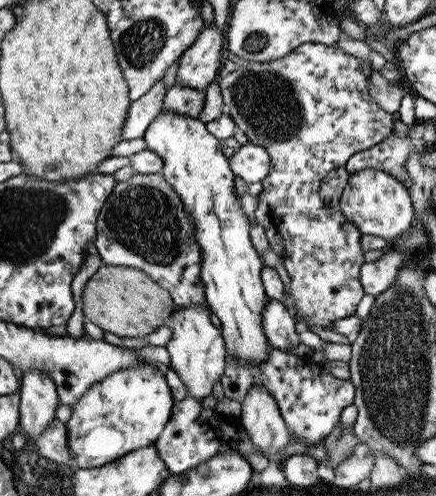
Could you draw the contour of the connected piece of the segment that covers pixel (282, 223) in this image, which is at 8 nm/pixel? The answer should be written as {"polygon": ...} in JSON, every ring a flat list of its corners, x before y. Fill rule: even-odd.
{"polygon":[[308,42,293,49,293,52,285,55,283,58,269,62,249,61,247,66,239,66,239,69,221,75,219,82,225,112,231,115,231,118,235,121,235,126,243,130,247,135,249,143,263,146,267,149,267,153,269,153,269,157,271,157,271,163,273,163,273,170,267,172,269,176,261,180,263,190,261,190,258,198,259,202,262,200,263,202,267,202,271,209,270,214,273,225,283,239,284,255,281,261,286,267,289,278,291,279,291,282,289,282,289,290,285,288,284,294,287,294,287,298,291,300,293,308,295,308,297,314,301,316,297,325,302,325,304,329,309,328,310,330,319,332,331,328,337,320,344,320,345,318,355,316,361,298,364,298,366,295,364,286,361,284,360,280,360,269,361,266,363,266,363,262,365,262,365,256,363,256,363,250,361,250,362,232,350,219,345,218,345,215,340,210,332,209,324,203,320,196,320,184,323,177,330,170,345,165,349,161,349,158,352,158,355,153,372,148,372,146,383,142,387,136,391,136,394,132,393,126,395,126,395,124,393,123,393,113,385,112,368,94,368,80,363,74,363,59,350,55,348,52,341,50,337,45,327,46,325,43]]}

